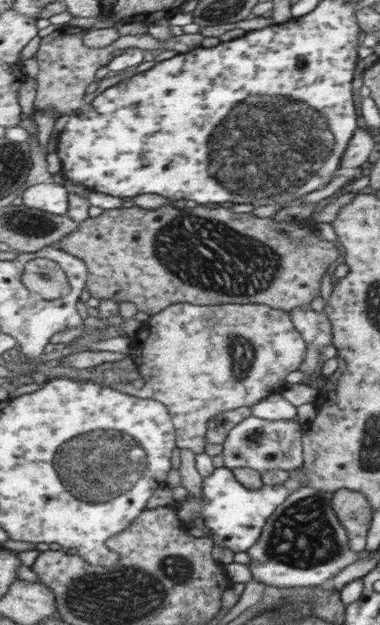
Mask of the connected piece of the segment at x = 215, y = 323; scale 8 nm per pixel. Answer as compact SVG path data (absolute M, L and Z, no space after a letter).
M176 303L177 314L173 314L171 307L167 307L162 311L159 311L155 315L152 315L145 324L140 328L137 328L135 338L139 339L139 342L135 342L135 346L141 346L137 350L131 352L131 360L136 365L136 370L141 378L144 379L143 388L145 388L145 394L151 396L151 398L163 405L168 406L170 414L173 416L175 434L177 435L177 444L180 449L189 449L194 454L203 452L203 446L206 443L206 432L208 424L210 424L211 417L222 413L223 411L229 411L233 409L239 409L242 406L251 406L261 401L262 398L270 397L271 394L279 395L283 392L284 387L287 386L285 378L289 372L295 372L301 360L303 360L303 352L305 352L306 342L302 339L302 336L298 332L298 329L294 326L293 319L290 314L282 309L270 307L267 305L256 304L220 304L220 305L192 305L189 303Z

